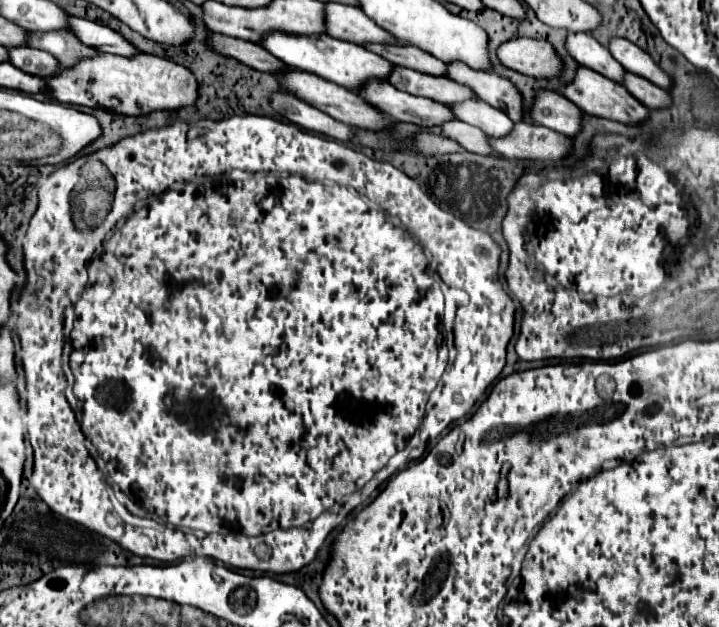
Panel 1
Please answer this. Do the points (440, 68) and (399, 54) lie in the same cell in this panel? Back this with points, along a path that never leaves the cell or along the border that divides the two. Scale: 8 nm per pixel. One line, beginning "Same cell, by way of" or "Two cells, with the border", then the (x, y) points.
Same cell, by way of (420, 58)

